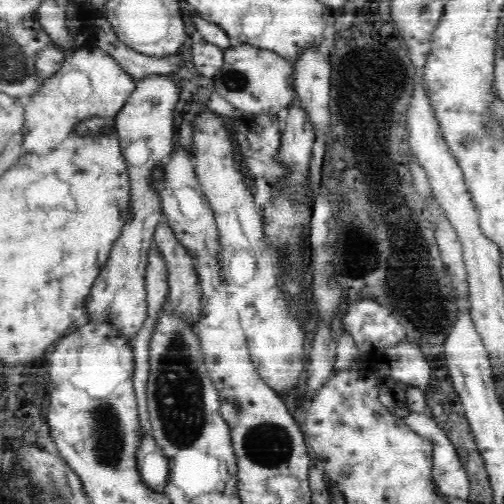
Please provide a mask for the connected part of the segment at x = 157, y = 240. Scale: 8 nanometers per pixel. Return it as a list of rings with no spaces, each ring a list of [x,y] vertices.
[[[163,218],[155,228],[153,242],[162,249],[170,272],[168,282],[171,289],[165,308],[170,311],[172,319],[182,319],[184,325],[193,330],[202,322],[204,310],[204,295],[199,284],[200,274],[195,270],[195,253],[179,241],[166,218]]]

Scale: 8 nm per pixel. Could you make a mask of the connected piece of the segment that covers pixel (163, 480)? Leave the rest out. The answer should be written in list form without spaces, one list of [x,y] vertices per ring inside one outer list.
[[[144,436],[142,439],[138,461],[144,483],[155,492],[165,493],[170,475],[169,464],[153,438]]]

